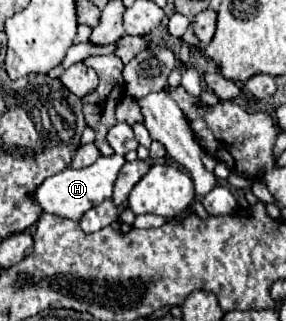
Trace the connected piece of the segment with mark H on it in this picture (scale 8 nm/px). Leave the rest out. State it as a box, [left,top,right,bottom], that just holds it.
[32,155,126,221]

